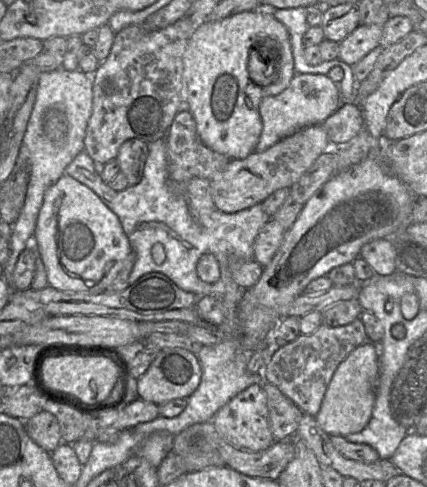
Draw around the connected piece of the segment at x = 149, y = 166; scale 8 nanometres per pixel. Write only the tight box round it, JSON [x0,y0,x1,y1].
[66,139,271,337]

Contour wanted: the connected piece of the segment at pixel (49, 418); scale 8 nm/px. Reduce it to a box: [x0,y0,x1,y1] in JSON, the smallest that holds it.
[24,411,63,453]

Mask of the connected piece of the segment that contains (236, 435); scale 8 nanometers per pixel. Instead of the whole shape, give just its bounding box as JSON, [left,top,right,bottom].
[211,383,275,452]

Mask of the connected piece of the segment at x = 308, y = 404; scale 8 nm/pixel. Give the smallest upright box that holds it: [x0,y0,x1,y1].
[262,317,370,417]

